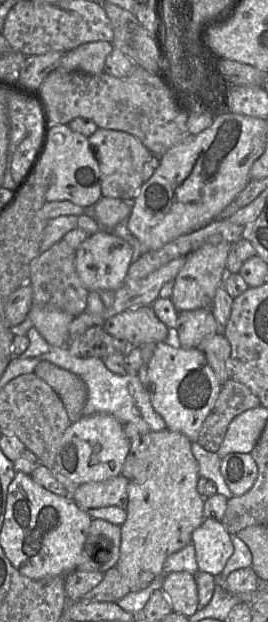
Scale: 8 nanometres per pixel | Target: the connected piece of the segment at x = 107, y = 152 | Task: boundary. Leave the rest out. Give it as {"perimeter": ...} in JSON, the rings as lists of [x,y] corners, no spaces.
{"perimeter":[[[98,128],[88,141],[93,153],[99,155],[102,197],[112,197],[132,202],[139,192],[144,164],[154,156],[136,137],[117,130]]]}

